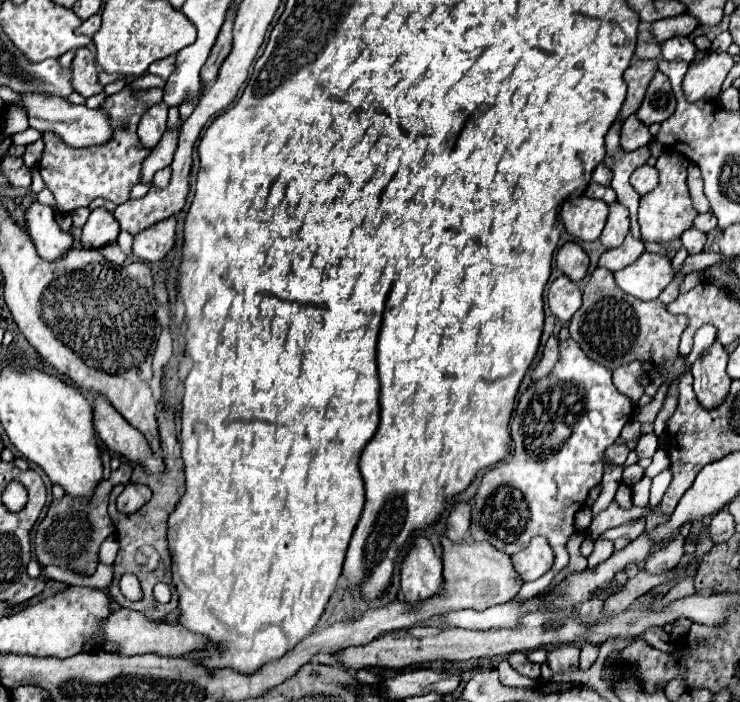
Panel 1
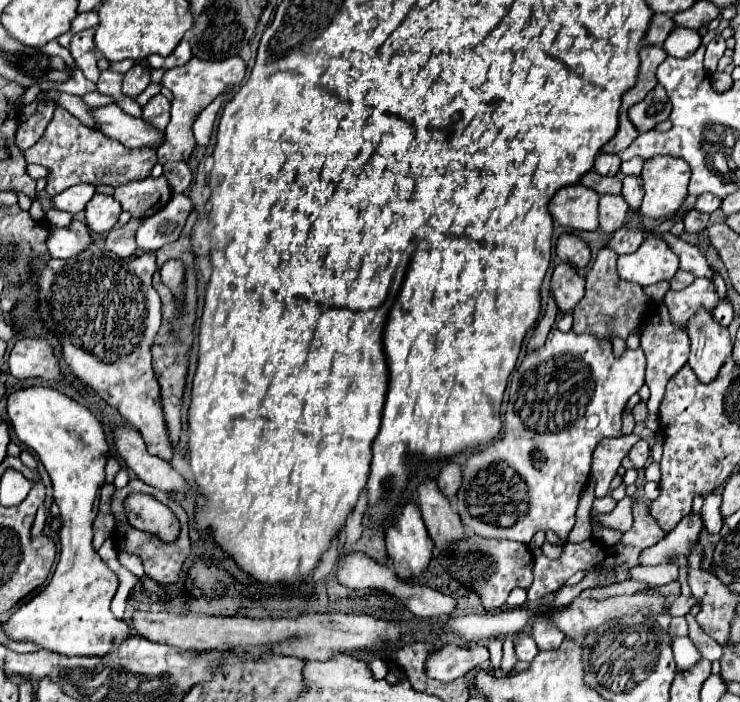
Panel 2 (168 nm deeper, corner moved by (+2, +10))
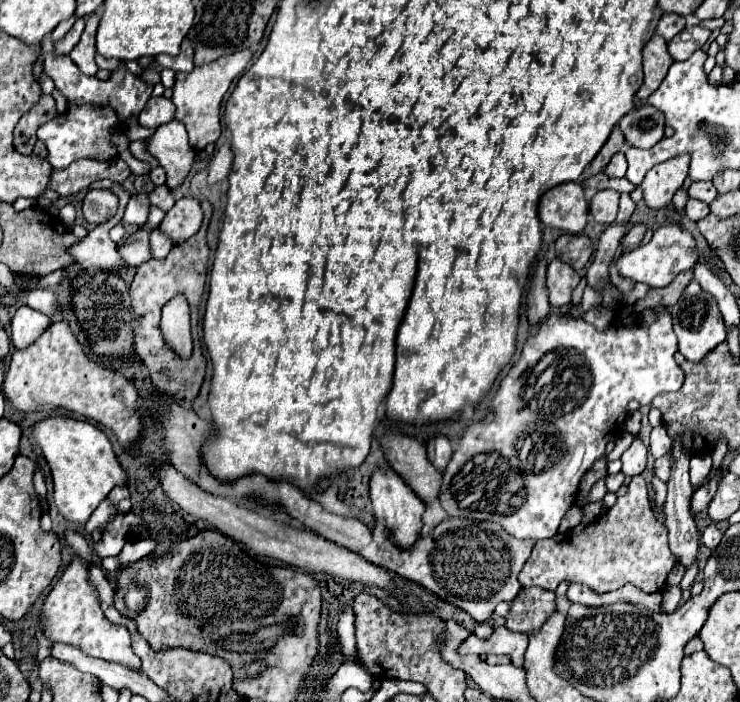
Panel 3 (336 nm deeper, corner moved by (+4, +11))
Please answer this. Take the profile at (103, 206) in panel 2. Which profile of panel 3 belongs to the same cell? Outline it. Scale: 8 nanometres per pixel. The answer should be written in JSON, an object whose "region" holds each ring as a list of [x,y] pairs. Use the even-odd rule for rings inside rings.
{"region":[[[90,189],[82,201],[82,215],[88,223],[100,225],[118,211],[118,197],[110,189]]]}

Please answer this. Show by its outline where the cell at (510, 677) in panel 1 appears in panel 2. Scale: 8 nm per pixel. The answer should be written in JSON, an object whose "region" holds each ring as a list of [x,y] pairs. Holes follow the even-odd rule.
{"region":[[[502,640],[488,642],[488,650],[490,650],[490,662],[498,670],[500,668],[500,660],[502,660]]]}

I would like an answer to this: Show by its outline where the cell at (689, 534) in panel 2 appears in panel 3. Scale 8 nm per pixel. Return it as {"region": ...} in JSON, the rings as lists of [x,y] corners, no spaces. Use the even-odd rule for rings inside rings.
{"region":[[[720,473],[712,475],[698,491],[694,491],[694,495],[692,495],[692,511],[694,513],[700,513],[700,511],[704,511],[708,507],[708,503],[712,501],[712,497],[716,493],[718,479],[720,479]]]}

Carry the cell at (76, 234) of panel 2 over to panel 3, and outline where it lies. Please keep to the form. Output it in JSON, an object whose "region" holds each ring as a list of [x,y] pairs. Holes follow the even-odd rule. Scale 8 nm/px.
{"region":[[[114,184],[111,191],[119,198],[118,212],[110,221],[96,225],[92,231],[88,231],[86,237],[82,237],[78,243],[68,247],[68,255],[84,269],[106,269],[106,271],[120,271],[124,267],[124,261],[118,257],[116,245],[110,239],[108,231],[121,221],[125,207],[131,197],[118,184]]]}

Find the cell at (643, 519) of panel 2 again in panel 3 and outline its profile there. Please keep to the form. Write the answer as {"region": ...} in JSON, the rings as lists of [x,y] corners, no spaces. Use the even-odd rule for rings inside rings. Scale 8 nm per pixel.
{"region":[[[634,477],[628,485],[628,493],[618,497],[616,505],[586,525],[580,535],[570,535],[562,543],[552,539],[536,541],[518,581],[524,589],[538,585],[554,591],[558,583],[566,579],[582,583],[596,593],[614,591],[626,583],[634,583],[642,591],[654,593],[666,587],[666,575],[674,565],[676,557],[670,553],[666,527],[656,521],[650,509],[646,481]]]}

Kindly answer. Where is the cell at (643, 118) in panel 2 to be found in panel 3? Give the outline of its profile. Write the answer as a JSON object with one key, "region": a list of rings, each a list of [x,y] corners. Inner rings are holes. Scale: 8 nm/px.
{"region":[[[642,103],[620,119],[620,129],[630,145],[648,149],[664,137],[664,113]]]}

